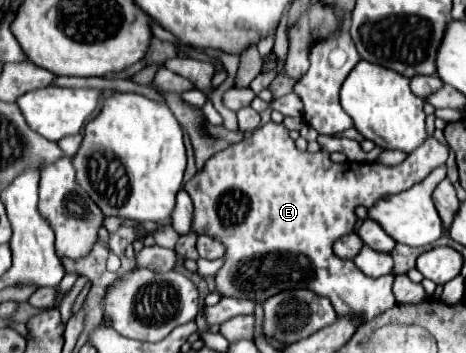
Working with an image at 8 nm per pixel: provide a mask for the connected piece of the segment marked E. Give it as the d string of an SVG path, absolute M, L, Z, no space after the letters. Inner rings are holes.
M269 122L257 128L251 136L245 136L241 142L211 156L205 162L203 170L185 184L185 190L195 204L191 232L207 234L225 246L225 262L215 274L215 290L227 298L247 298L263 302L283 290L305 288L329 298L339 316L355 312L363 314L363 322L369 322L383 310L389 310L397 304L391 292L393 274L381 278L365 276L353 260L341 260L339 256L335 256L333 242L355 230L357 218L353 210L357 204L369 208L385 194L397 194L419 184L435 166L445 164L447 154L449 148L429 136L427 142L423 142L397 166L385 166L381 162L335 164L323 150L317 154L299 152L283 124Z

